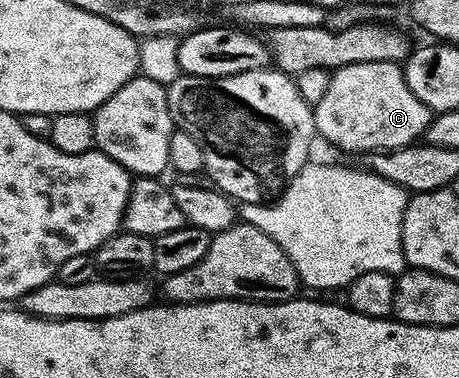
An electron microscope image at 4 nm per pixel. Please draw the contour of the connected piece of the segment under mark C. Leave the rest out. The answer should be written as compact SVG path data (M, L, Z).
M353 63L334 70L325 99L313 112L318 136L352 155L414 145L433 120L431 110L409 91L402 68L393 63Z

